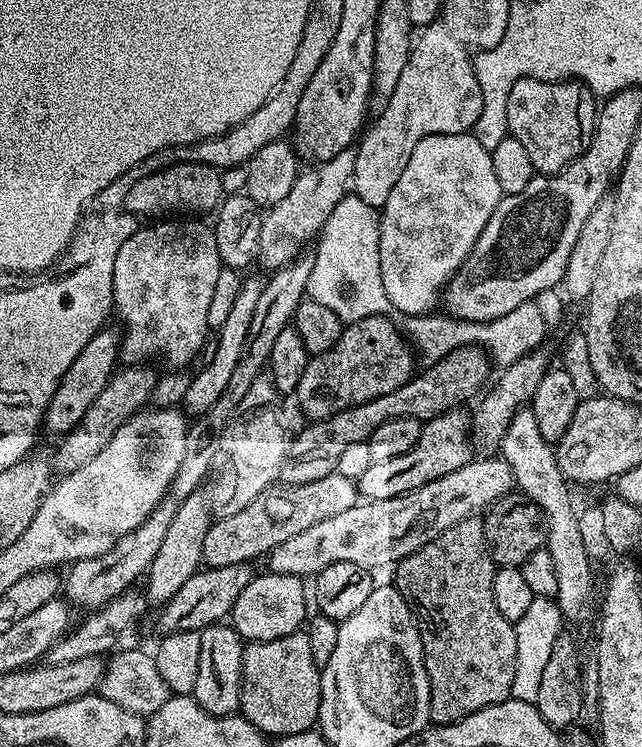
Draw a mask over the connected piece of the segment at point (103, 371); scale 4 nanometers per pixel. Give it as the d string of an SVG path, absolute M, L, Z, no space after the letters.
M101 327L99 332L94 332L89 340L82 346L82 354L74 358L74 362L68 364L66 374L58 382L58 390L52 391L52 397L48 403L48 409L44 412L42 421L52 432L65 434L78 426L86 410L94 403L94 398L105 389L113 373L117 371L120 360L120 341L122 332L119 327Z

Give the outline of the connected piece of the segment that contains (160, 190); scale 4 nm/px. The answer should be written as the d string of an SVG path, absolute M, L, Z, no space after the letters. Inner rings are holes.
M182 163L136 180L127 191L124 208L138 218L140 216L152 216L148 218L196 216L200 214L198 212L215 211L223 196L218 168L202 163Z

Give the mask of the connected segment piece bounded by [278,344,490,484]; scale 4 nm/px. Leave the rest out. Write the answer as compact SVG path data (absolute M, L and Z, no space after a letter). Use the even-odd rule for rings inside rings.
M467 344L465 348L446 354L446 358L429 363L425 372L417 371L411 380L398 386L398 390L390 390L390 394L382 394L382 398L370 398L370 402L350 406L325 420L311 421L307 425L309 428L291 437L288 456L280 467L279 483L301 484L326 478L326 474L337 471L338 457L350 450L352 443L368 442L370 434L374 434L382 422L390 422L390 418L414 418L425 422L467 405L467 400L489 383L488 364L490 356L485 349Z

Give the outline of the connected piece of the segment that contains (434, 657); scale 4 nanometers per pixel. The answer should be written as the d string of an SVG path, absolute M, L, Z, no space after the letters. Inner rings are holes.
M479 515L468 516L462 522L450 526L438 538L426 542L414 554L395 565L394 586L412 609L420 641L424 647L424 665L430 682L430 714L433 724L458 722L482 706L494 706L509 699L514 686L514 666L518 662L518 638L513 621L502 618L494 602L494 574L497 565L488 553L484 537L484 521Z

